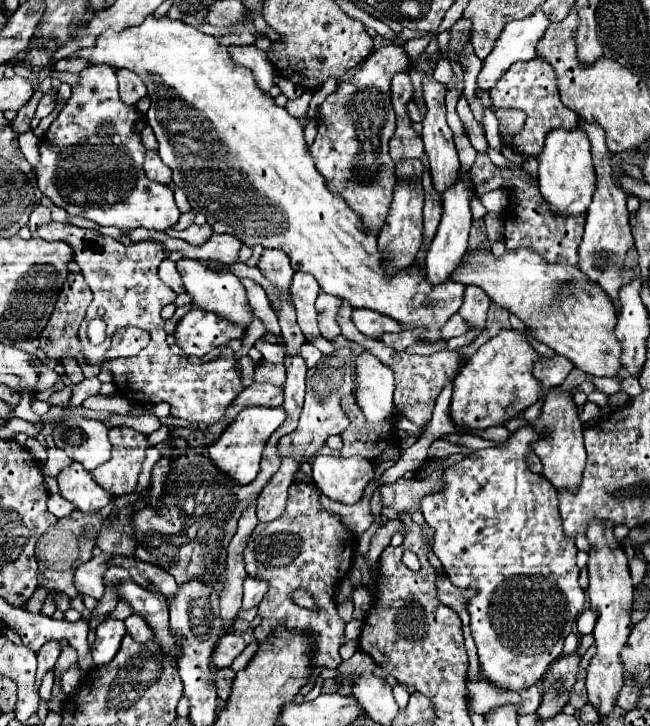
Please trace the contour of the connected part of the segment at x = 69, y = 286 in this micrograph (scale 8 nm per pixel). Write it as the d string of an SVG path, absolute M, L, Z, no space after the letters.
M68 274L62 290L60 290L60 296L58 296L58 302L54 306L54 312L46 324L46 328L42 330L42 336L46 338L46 342L42 342L42 350L50 356L50 358L62 358L66 354L70 356L76 356L80 360L80 354L82 354L82 346L80 346L80 340L78 340L78 328L86 316L86 308L90 306L92 302L92 290L88 288L86 280L82 274Z

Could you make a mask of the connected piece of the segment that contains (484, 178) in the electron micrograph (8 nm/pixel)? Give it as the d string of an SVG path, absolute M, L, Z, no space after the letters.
M478 152L476 162L470 168L470 174L472 174L478 196L486 194L488 190L496 190L496 188L506 188L510 192L508 206L502 212L506 250L516 250L518 246L530 246L532 250L538 250L538 254L542 254L542 258L546 258L550 262L562 262L562 264L578 262L578 246L582 242L582 226L586 222L584 214L582 216L554 214L546 206L546 202L538 190L538 180L532 178L522 168L522 164L496 166L488 158L488 154Z

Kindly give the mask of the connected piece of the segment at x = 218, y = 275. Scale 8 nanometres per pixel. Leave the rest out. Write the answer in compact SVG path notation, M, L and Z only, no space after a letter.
M180 258L176 262L176 268L184 280L186 292L192 294L192 304L202 306L206 310L214 310L216 314L222 314L224 318L230 318L232 322L238 322L242 326L250 324L250 308L248 308L248 298L246 298L246 290L242 286L242 282L228 270L222 270L220 264L216 264L220 272L216 272L214 268L210 268L208 260L190 260L190 258Z

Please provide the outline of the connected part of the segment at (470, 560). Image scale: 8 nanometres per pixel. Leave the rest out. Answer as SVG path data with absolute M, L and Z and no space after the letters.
M532 426L520 428L518 432L512 432L510 440L502 446L502 448L486 448L486 450L478 450L472 456L466 456L462 462L450 466L444 470L444 482L446 488L434 494L426 494L420 502L422 514L426 524L434 530L434 538L432 538L432 550L438 556L438 560L442 562L450 582L458 588L466 588L466 590L474 590L476 596L470 598L466 602L466 610L470 614L470 630L472 630L472 638L476 642L478 648L478 656L480 656L480 668L484 670L486 678L500 688L510 688L510 690L522 690L526 686L534 686L538 684L538 680L542 678L542 674L546 672L546 668L558 658L562 656L562 646L564 646L564 638L572 632L572 626L578 618L578 614L584 610L584 590L578 586L578 566L576 566L576 544L574 540L570 540L564 534L562 528L562 518L559 512L558 490L542 476L542 474L532 474L526 466L526 454L530 452L530 444L534 440L538 440L540 434L532 430Z

